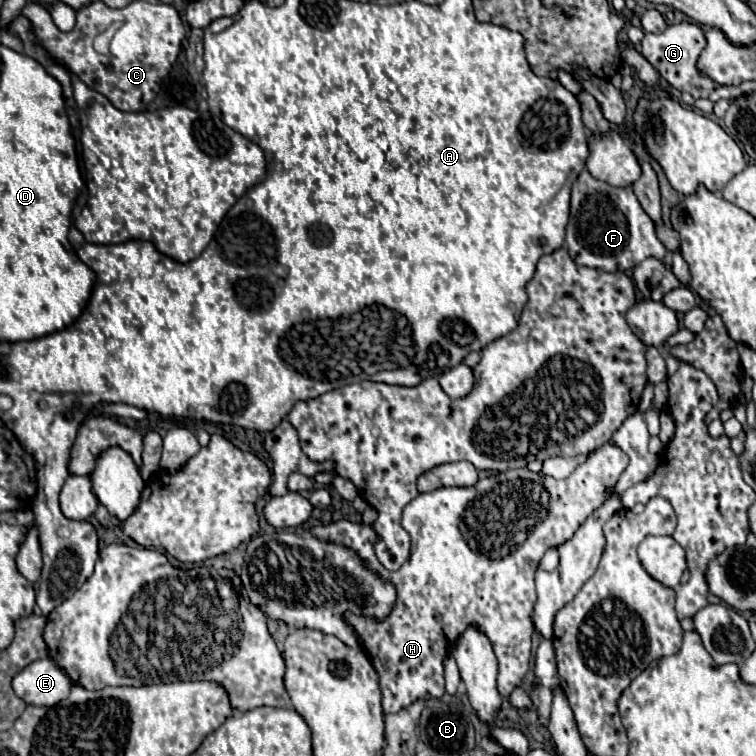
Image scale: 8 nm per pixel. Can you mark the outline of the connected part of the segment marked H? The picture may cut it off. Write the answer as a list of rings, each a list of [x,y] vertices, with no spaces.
[[[606,442],[604,446],[596,448],[586,462],[578,464],[566,480],[556,480],[542,474],[542,480],[538,482],[538,474],[530,470],[506,470],[478,480],[472,488],[438,488],[434,492],[418,494],[404,508],[402,526],[412,536],[412,548],[408,560],[396,572],[386,570],[376,560],[374,544],[378,542],[378,536],[372,530],[372,526],[340,520],[312,528],[316,538],[332,540],[358,552],[358,556],[368,564],[368,568],[376,570],[380,576],[384,576],[384,580],[396,584],[398,588],[398,604],[392,616],[388,616],[388,620],[376,622],[364,616],[346,616],[348,622],[356,628],[360,644],[380,676],[382,708],[386,714],[394,714],[418,698],[440,698],[446,692],[442,660],[448,654],[454,640],[464,630],[464,626],[472,622],[476,622],[486,632],[494,646],[494,654],[500,662],[500,696],[508,698],[512,694],[512,690],[522,682],[530,668],[530,640],[534,632],[532,608],[536,602],[534,572],[538,568],[538,562],[542,560],[548,548],[560,546],[566,540],[570,540],[574,532],[584,524],[584,520],[596,508],[602,506],[602,502],[610,496],[618,476],[624,472],[626,466],[628,456],[618,446]]]

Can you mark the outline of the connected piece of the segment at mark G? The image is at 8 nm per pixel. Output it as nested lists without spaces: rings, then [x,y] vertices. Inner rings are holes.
[[[690,22],[672,24],[664,32],[658,32],[658,34],[646,32],[640,42],[642,56],[658,70],[658,74],[680,92],[690,92],[694,98],[708,98],[718,86],[718,84],[712,84],[712,80],[704,78],[696,68],[696,60],[702,50],[704,50],[704,32],[700,30],[700,26],[690,24]]]

